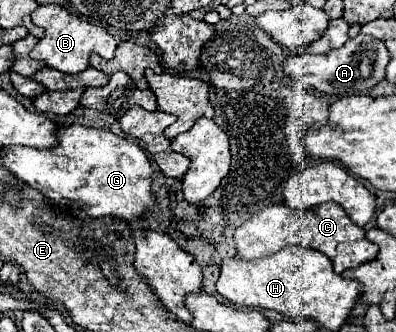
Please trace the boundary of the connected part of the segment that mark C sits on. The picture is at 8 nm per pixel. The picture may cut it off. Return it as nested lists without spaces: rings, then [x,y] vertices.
[[[323,203],[307,211],[291,209],[289,205],[269,205],[235,229],[235,249],[241,259],[267,257],[289,245],[311,247],[325,253],[331,259],[335,273],[359,267],[377,255],[377,245],[365,237],[365,229],[355,225],[337,203]]]

